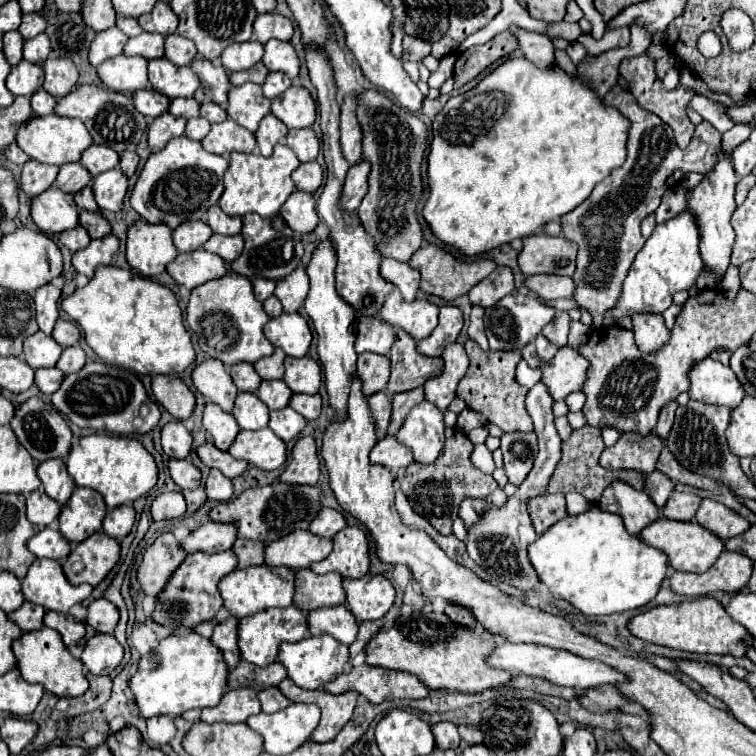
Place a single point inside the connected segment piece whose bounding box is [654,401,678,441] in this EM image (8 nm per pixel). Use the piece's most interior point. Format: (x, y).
(666, 419)

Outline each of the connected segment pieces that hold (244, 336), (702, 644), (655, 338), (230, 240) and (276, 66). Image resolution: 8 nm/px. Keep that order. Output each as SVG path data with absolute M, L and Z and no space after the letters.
M236 273L206 281L192 289L186 319L188 327L198 337L200 349L212 359L262 359L274 351L272 343L262 333L262 327L270 317L264 313L262 303L254 297L250 279Z
M700 597L694 601L684 601L676 605L658 605L652 607L628 621L628 629L634 637L656 643L662 647L686 651L686 653L698 653L698 655L732 655L732 657L742 657L746 655L748 645L752 645L754 637L728 613L724 607L712 599L712 597Z
M642 313L632 319L632 331L636 347L644 353L656 353L670 341L670 329L666 329L662 315Z
M212 235L204 245L206 251L220 255L226 263L232 263L236 257L240 257L242 247L244 247L242 235Z
M272 39L264 45L262 63L270 71L286 73L290 79L298 77L298 71L300 71L300 61L298 61L294 47L290 43L284 43L284 41L278 41L278 39Z

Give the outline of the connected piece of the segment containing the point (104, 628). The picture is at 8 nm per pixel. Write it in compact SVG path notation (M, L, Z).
M102 597L102 599L96 599L88 605L86 625L94 627L98 633L112 633L118 623L118 617L120 617L118 609Z

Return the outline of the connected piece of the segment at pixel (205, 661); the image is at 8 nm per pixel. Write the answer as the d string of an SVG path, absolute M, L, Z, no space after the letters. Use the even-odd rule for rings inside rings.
M184 631L162 639L154 651L142 655L138 671L130 679L130 691L134 695L134 705L138 707L140 717L180 717L188 709L218 705L226 691L226 675L228 667L210 639L200 637L196 631Z

